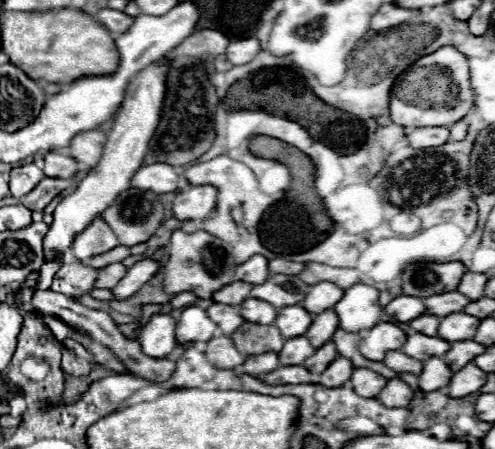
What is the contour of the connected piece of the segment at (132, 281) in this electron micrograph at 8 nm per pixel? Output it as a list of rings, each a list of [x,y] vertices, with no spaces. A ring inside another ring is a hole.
[[[142,257],[136,265],[132,265],[128,269],[128,273],[124,275],[124,279],[112,289],[116,299],[126,299],[130,295],[134,295],[144,283],[148,283],[156,271],[160,269],[160,261],[156,261],[154,257]]]

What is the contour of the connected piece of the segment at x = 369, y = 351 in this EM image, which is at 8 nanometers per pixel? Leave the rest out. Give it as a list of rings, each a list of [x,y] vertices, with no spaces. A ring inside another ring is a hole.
[[[380,321],[378,325],[374,325],[364,333],[364,339],[360,343],[360,353],[366,359],[382,361],[386,351],[402,349],[404,341],[406,341],[406,333],[396,323]]]

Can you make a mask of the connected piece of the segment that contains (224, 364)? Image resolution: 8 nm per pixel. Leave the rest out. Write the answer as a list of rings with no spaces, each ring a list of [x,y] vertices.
[[[226,335],[214,337],[206,343],[206,357],[218,369],[234,369],[246,361],[246,357],[236,351],[232,339]]]

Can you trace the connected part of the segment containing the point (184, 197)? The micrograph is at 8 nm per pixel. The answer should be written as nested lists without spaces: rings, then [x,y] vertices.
[[[184,185],[174,199],[178,219],[206,219],[216,207],[218,189],[212,185]]]

